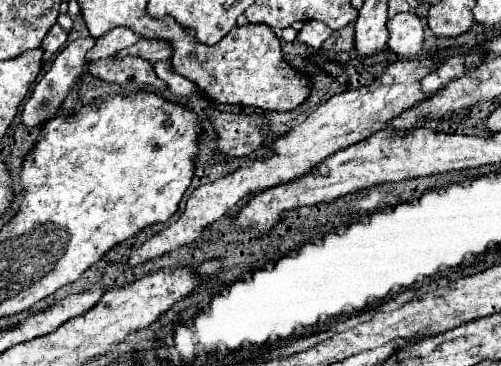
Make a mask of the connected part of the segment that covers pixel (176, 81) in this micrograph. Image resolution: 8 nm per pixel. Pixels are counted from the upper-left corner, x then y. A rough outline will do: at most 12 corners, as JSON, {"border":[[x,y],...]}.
{"border":[[169,62],[155,64],[157,76],[175,96],[201,94],[193,82],[175,74]]}

